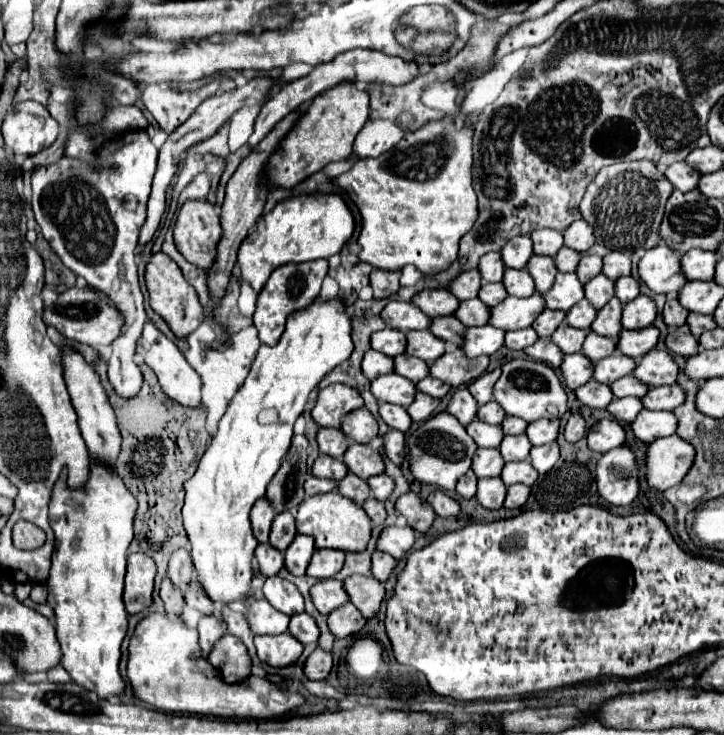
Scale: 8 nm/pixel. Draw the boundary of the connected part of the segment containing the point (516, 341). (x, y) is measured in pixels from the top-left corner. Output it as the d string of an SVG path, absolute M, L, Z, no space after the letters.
M526 327L526 329L520 329L520 331L508 331L504 345L508 349L524 349L524 347L532 345L536 339L538 339L538 335L534 333L534 329Z

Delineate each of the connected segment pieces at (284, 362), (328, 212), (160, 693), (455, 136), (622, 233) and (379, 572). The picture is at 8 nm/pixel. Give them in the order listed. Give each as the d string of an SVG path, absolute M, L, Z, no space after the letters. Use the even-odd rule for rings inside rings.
M316 299L302 313L290 315L280 341L274 347L268 347L268 345L260 347L244 385L238 389L238 393L230 401L224 417L220 419L214 439L210 441L206 453L202 455L198 463L198 471L194 473L192 479L184 483L186 501L182 507L182 517L184 517L184 527L190 539L190 553L192 553L192 561L196 567L196 577L198 581L202 581L202 587L206 589L212 601L230 603L230 601L248 597L250 581L252 581L252 557L258 545L250 527L250 509L258 499L264 497L268 483L272 481L274 473L280 469L282 459L286 457L290 441L292 441L294 423L304 411L310 391L322 381L322 377L330 369L346 361L352 349L354 345L350 339L350 315L346 313L344 303L340 299L332 299L328 303ZM270 407L278 411L280 419L276 423L266 423L266 425L258 423L258 413Z
M300 195L278 203L266 213L252 235L248 235L240 247L236 265L240 269L240 281L252 285L256 293L266 285L270 273L288 263L304 263L314 259L328 259L344 247L354 231L354 217L340 195Z
M150 613L140 619L128 645L126 665L134 695L154 709L168 713L200 713L240 719L272 719L304 703L304 697L296 693L284 693L286 699L272 695L272 683L254 675L238 683L226 683L198 647L198 631L188 627L180 617L170 619L166 613Z
M446 115L442 121L432 121L414 133L406 133L394 149L380 157L356 159L352 169L334 177L332 183L344 189L360 211L360 261L390 271L402 269L408 263L418 267L424 275L444 271L458 257L458 243L462 235L470 231L478 213L476 193L472 189L472 129L464 125L458 131L454 127L454 115Z
M626 161L602 169L588 185L580 203L582 219L594 229L596 241L610 251L652 249L658 243L658 227L662 221L666 199L674 187L666 183L652 161Z
M374 551L374 553L372 553L372 575L374 575L378 581L384 583L384 581L390 577L394 565L396 565L396 561L394 561L390 555L386 555L386 553L382 553L382 551Z

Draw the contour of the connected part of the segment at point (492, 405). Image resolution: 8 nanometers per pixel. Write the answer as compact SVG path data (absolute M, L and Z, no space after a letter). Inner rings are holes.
M490 401L478 409L478 419L486 421L486 423L500 423L504 417L506 417L506 413L496 401Z

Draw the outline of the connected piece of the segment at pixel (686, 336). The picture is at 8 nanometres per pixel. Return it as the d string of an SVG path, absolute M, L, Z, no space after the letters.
M686 325L676 327L674 331L670 331L666 335L664 343L672 353L682 355L682 357L692 357L692 355L698 353L698 341L696 341L696 337L690 333L690 329Z

